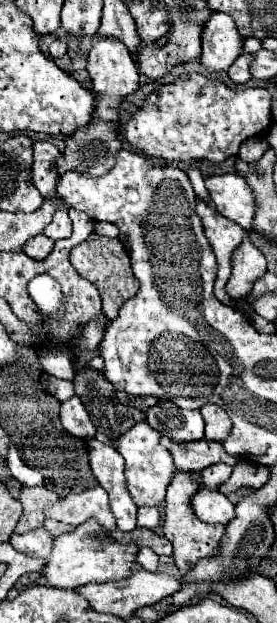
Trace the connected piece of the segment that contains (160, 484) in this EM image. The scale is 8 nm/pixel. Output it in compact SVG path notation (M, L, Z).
M146 421L136 423L126 435L118 439L118 451L126 459L126 481L128 481L128 491L138 507L150 505L158 507L166 495L166 487L170 485L172 475L176 473L172 469L172 455L158 443L160 433L156 433Z

